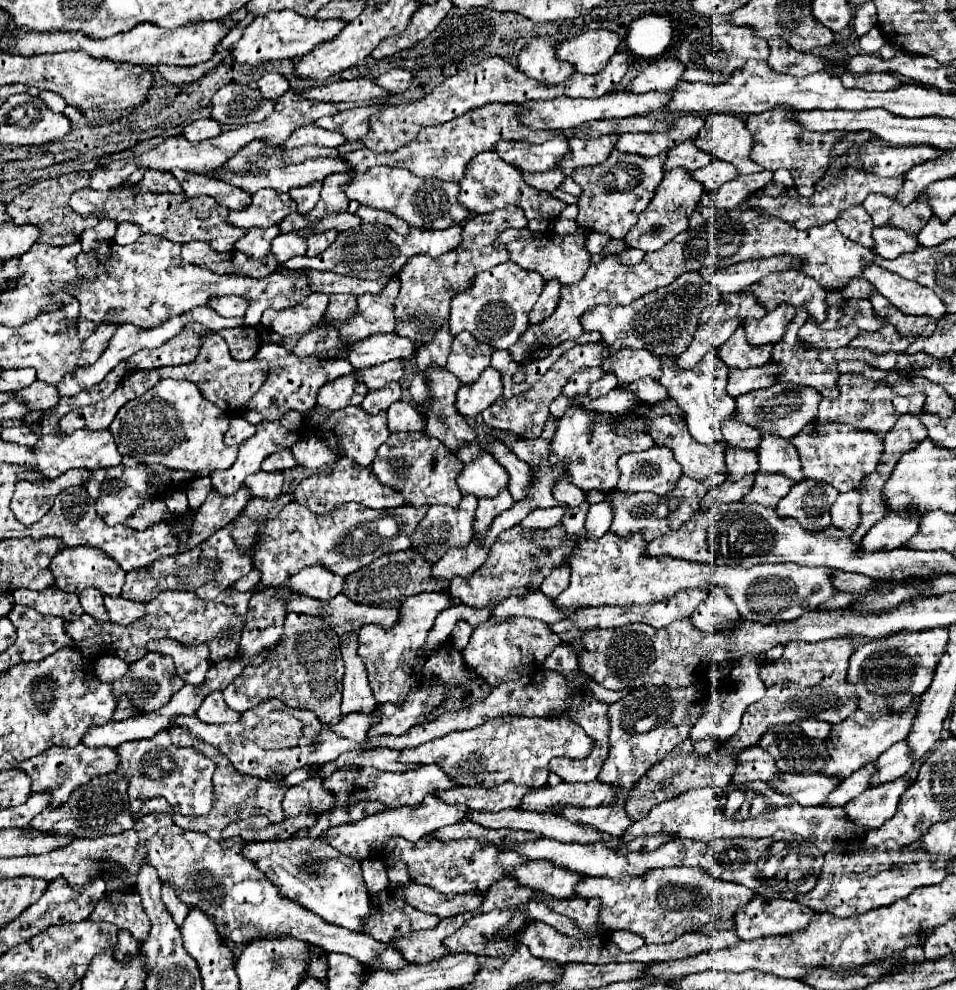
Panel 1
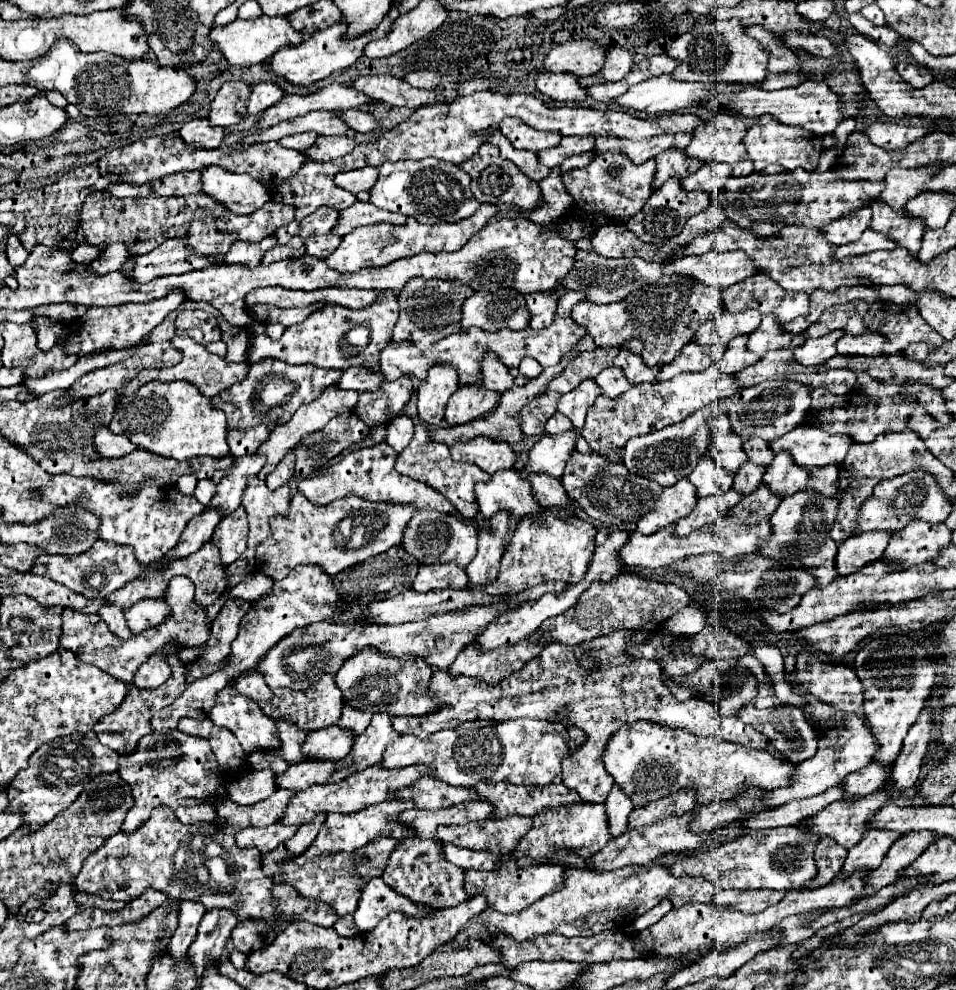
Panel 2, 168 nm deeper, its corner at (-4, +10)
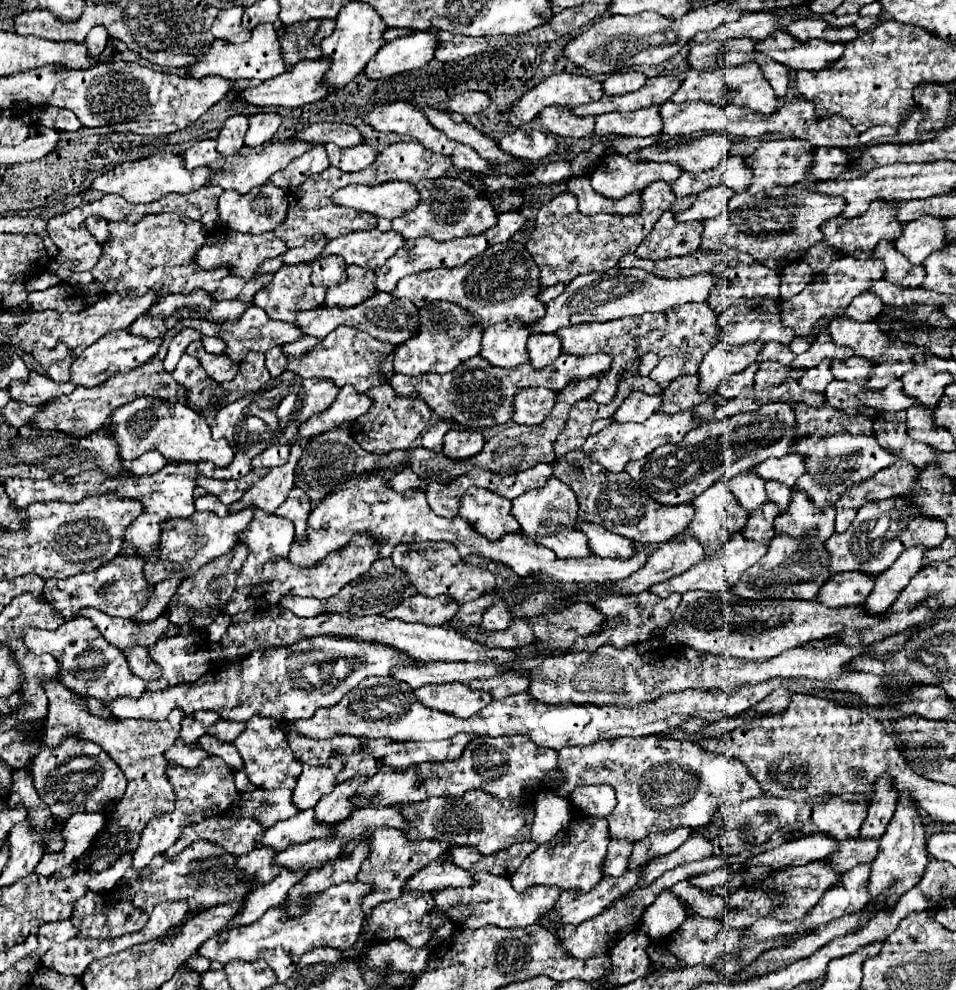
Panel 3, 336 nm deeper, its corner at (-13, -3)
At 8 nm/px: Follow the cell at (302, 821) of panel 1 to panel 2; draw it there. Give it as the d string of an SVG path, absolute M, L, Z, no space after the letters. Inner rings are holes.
M274 823L270 827L246 827L236 835L238 847L254 847L260 853L274 851L280 843L294 837L298 827L286 827L282 823Z

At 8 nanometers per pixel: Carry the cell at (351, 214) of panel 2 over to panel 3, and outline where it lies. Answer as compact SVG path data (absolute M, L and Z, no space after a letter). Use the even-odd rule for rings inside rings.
M377 228L357 230L347 236L329 240L321 256L339 254L345 258L347 264L357 264L371 270L381 266L387 258L391 258L403 244L405 238L395 230L389 232L381 232Z

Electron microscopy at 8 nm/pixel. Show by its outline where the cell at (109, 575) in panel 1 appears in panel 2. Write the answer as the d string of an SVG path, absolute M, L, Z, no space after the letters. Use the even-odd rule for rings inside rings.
M98 539L90 551L84 551L82 555L72 555L72 557L62 557L62 555L40 555L38 563L32 567L34 575L48 577L56 583L66 585L74 593L80 593L88 599L98 599L114 593L118 587L124 587L126 583L138 579L142 575L142 565L138 563L134 549L128 545L118 545L118 543L106 543Z

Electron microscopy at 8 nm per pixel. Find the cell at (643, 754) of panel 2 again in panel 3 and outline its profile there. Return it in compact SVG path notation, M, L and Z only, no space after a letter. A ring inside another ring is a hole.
M651 734L643 738L613 738L613 740L597 740L587 746L573 746L559 750L559 770L563 770L563 784L555 788L559 796L569 796L571 788L579 784L611 784L617 794L617 806L609 822L611 838L625 838L631 842L641 840L649 832L661 832L677 826L699 828L709 824L715 818L717 810L723 804L739 806L751 798L757 798L763 792L759 782L749 774L745 764L737 758L725 758L713 752L705 752L691 740L675 740L665 734Z

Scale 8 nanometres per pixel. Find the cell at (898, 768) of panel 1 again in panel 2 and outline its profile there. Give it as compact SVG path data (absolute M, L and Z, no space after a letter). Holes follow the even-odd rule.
M868 763L866 767L850 773L846 779L842 779L840 787L844 789L842 799L862 799L880 787L884 787L886 777L890 775L890 767L884 767L880 763Z

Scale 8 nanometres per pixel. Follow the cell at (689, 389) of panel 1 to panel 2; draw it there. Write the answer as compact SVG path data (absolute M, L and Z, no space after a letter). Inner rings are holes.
M726 415L710 417L708 423L712 427L712 449L710 449L712 459L718 461L726 471L736 475L738 467L742 467L742 463L748 461L740 435L730 431L730 421Z

